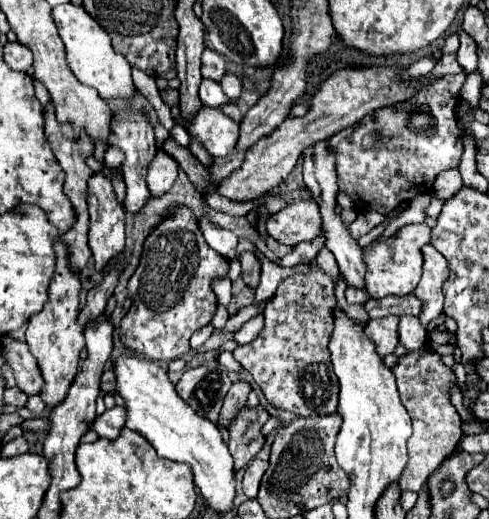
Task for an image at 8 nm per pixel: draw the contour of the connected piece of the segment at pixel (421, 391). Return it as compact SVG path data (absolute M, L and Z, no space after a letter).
M424 344L422 350L408 350L404 356L398 358L398 362L390 370L396 378L402 404L408 408L414 426L414 432L408 438L410 458L398 484L400 490L418 492L424 480L440 466L442 460L446 460L452 454L458 440L462 438L462 418L450 402L450 390L458 386L458 380L452 368L448 368L442 362L442 356L434 352L430 344Z

